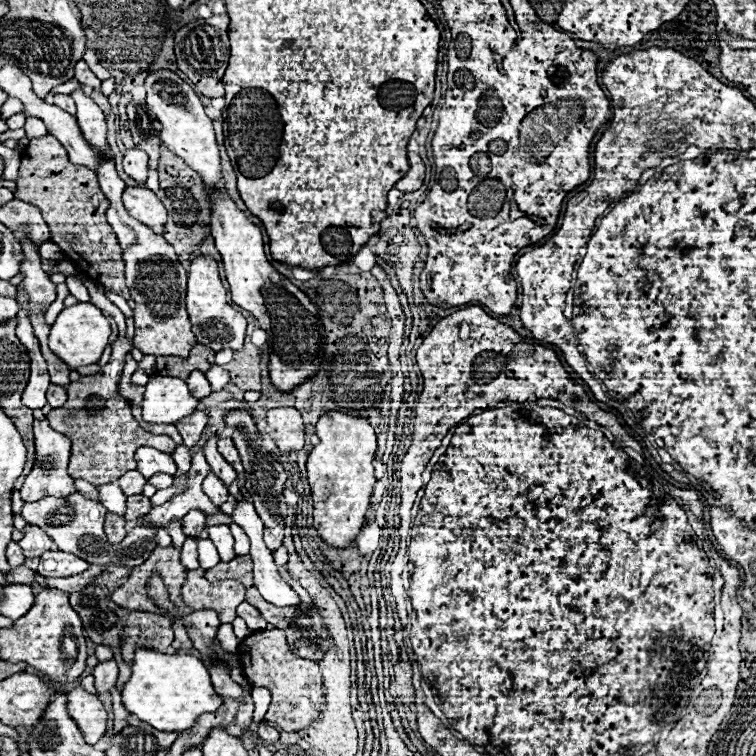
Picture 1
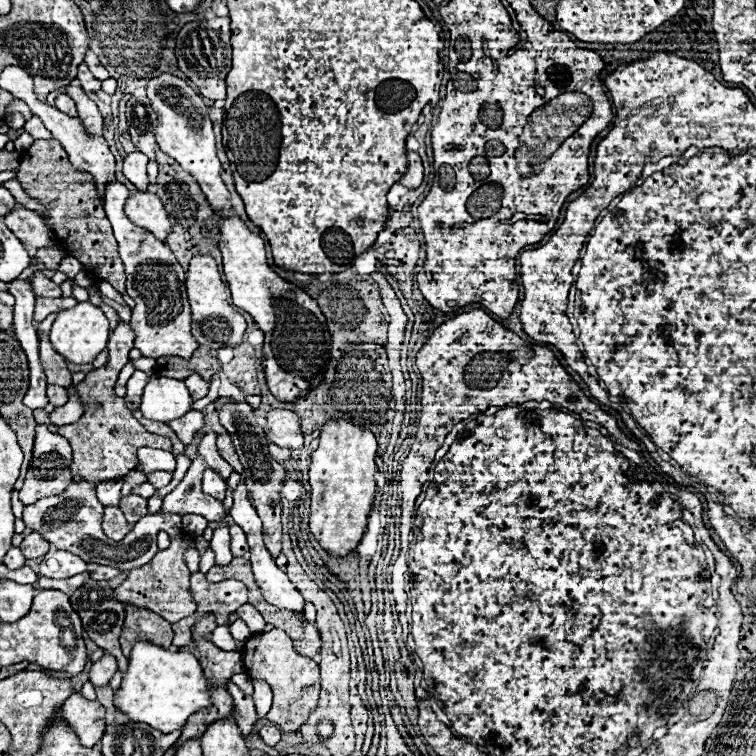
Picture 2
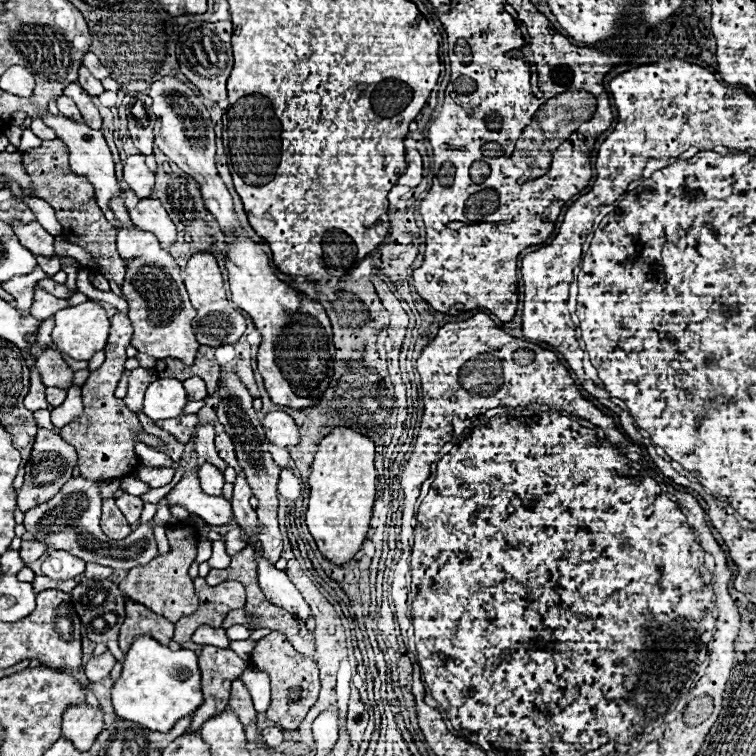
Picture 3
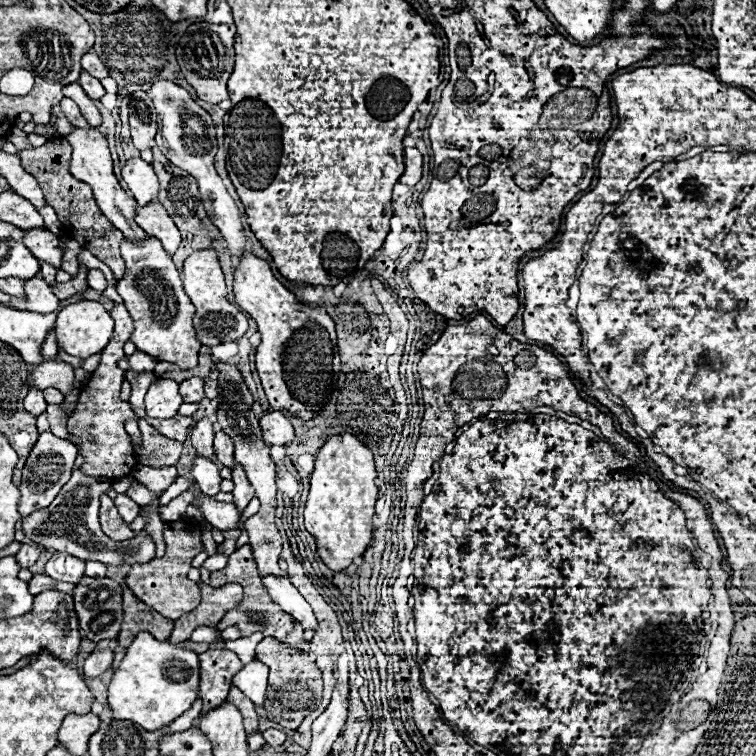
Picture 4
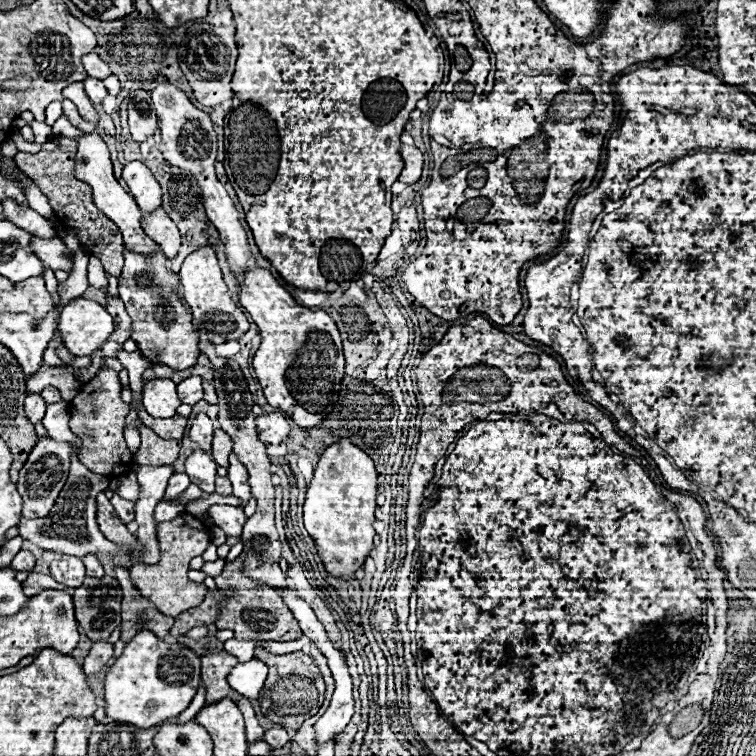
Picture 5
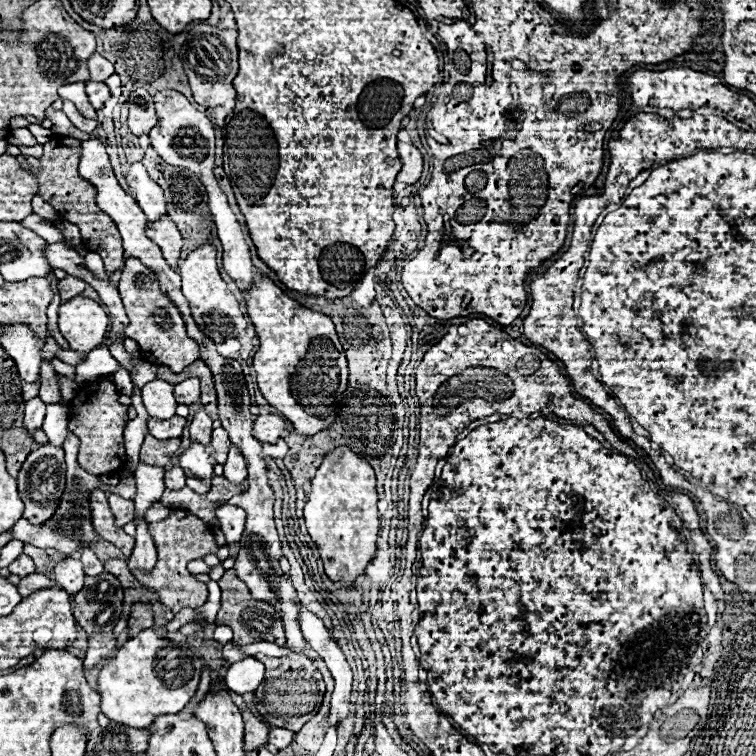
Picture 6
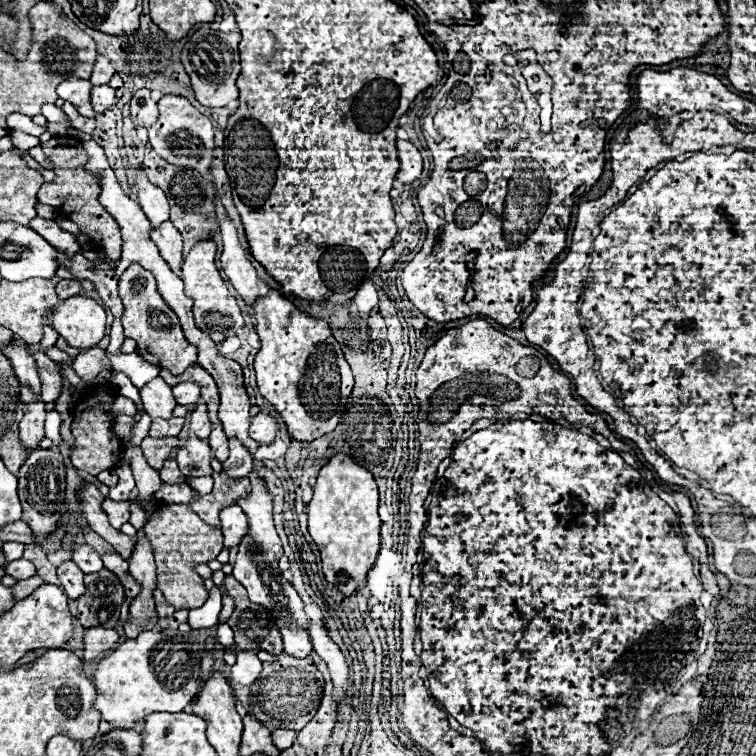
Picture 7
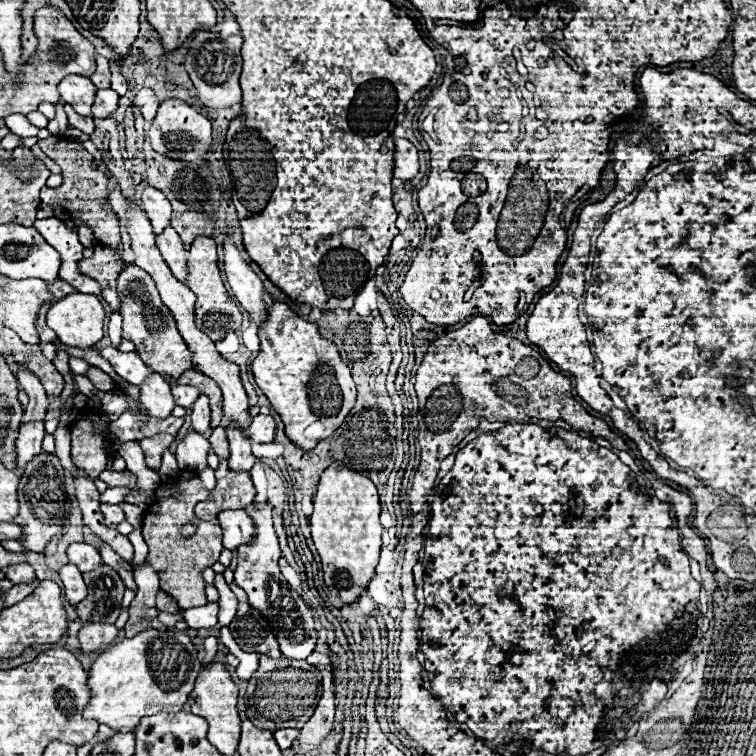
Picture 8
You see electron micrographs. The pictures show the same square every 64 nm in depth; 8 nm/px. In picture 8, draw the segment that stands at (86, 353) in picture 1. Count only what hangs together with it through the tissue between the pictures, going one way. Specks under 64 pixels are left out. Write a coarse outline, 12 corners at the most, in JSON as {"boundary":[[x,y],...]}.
{"boundary":[[68,294],[48,310],[58,338],[90,348],[104,334],[92,294]]}

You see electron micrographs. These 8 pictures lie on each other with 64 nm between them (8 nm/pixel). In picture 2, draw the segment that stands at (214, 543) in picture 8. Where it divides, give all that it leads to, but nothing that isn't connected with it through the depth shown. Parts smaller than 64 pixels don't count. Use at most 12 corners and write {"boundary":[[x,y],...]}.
{"boundary":[[172,538],[114,590],[122,604],[168,622],[192,616],[184,552],[194,538]]}

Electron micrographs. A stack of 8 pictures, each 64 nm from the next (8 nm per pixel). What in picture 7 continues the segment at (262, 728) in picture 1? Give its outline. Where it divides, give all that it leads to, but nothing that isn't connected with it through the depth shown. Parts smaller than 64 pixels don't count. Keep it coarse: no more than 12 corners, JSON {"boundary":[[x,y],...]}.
{"boundary":[[278,728],[272,732],[272,742],[278,750],[290,748],[296,732]]}

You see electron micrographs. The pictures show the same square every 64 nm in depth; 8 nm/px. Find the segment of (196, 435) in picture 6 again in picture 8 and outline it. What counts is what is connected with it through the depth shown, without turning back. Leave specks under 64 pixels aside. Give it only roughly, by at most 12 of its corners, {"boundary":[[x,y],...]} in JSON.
{"boundary":[[204,394],[192,406],[192,430],[210,434],[210,406]]}

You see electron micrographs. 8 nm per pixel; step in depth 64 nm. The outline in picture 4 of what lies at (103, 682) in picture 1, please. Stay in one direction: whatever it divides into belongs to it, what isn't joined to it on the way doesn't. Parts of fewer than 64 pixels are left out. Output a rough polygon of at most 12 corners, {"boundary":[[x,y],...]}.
{"boundary":[[110,648],[94,650],[84,662],[84,676],[98,678],[112,666]]}

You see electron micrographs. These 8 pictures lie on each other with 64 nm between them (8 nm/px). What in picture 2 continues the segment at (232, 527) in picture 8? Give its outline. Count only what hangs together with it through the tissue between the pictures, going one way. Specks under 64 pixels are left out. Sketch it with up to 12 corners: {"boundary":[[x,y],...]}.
{"boundary":[[198,456],[164,498],[162,514],[226,516],[222,502],[202,492],[206,462]]}

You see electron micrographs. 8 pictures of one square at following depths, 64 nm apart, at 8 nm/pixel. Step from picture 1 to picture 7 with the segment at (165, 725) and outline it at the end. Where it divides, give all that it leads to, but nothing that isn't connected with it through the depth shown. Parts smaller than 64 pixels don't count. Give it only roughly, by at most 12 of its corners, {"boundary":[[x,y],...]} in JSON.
{"boundary":[[146,630],[98,662],[102,720],[182,712],[200,656]]}

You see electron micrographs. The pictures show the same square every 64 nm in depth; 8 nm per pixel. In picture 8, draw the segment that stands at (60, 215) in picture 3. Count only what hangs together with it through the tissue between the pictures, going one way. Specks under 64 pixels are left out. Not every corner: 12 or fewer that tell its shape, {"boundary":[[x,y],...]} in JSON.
{"boundary":[[38,140],[62,168],[58,188],[40,190],[84,222],[100,244],[120,248],[120,224],[106,202],[108,176],[80,142]]}

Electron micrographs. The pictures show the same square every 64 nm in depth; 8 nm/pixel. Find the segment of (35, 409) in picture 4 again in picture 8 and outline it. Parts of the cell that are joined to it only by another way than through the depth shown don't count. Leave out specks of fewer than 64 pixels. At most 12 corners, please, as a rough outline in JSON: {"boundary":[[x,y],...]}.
{"boundary":[[44,420],[20,424],[20,470],[42,452]]}

